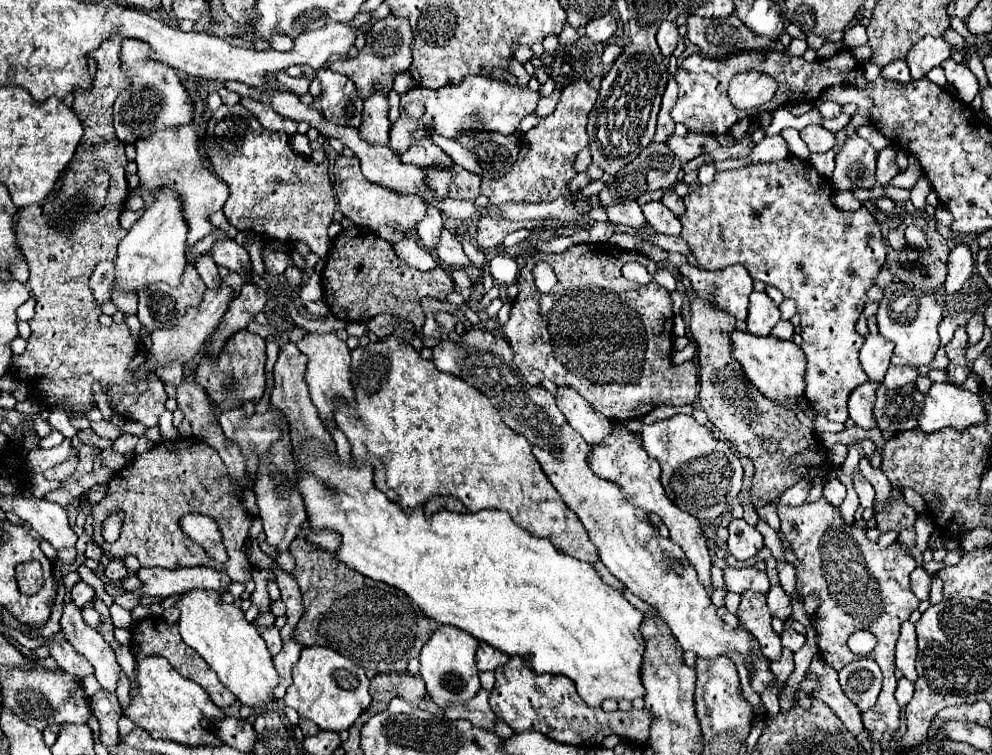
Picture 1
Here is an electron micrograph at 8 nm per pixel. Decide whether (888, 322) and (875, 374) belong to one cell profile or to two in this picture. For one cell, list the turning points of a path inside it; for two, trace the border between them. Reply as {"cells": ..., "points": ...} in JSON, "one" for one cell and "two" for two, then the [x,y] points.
{"cells":"two","points":[[878,333],[881,334],[881,336],[887,338],[887,340],[890,340],[894,344],[891,364]]}

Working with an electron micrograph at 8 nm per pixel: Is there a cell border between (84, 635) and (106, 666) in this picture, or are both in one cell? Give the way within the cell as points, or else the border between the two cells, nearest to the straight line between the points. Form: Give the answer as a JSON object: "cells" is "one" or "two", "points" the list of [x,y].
{"cells":"one","points":[[94,651]]}

